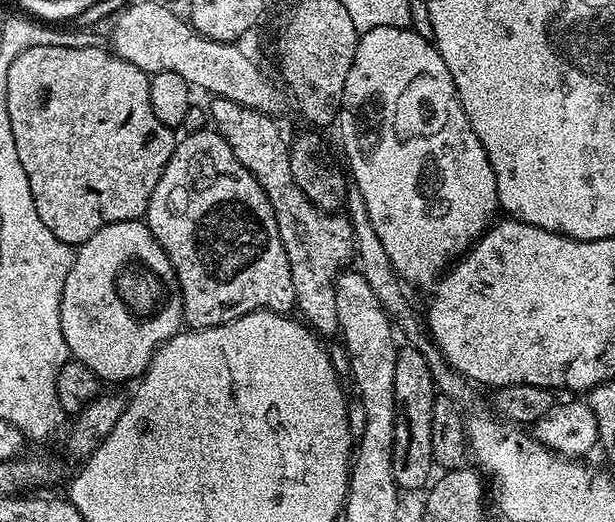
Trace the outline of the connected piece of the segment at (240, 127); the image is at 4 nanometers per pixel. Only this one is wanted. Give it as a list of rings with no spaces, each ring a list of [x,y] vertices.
[[[218,98],[212,100],[211,112],[218,126],[217,134],[231,145],[235,157],[239,157],[255,181],[259,181],[263,193],[267,193],[267,201],[271,201],[279,237],[291,265],[291,281],[295,281],[296,310],[302,311],[318,332],[336,332],[339,320],[335,309],[335,281],[350,266],[349,258],[352,260],[355,255],[351,223],[344,214],[324,211],[307,201],[303,189],[295,185],[291,177],[289,143],[281,136],[274,116],[264,115],[230,99]]]

